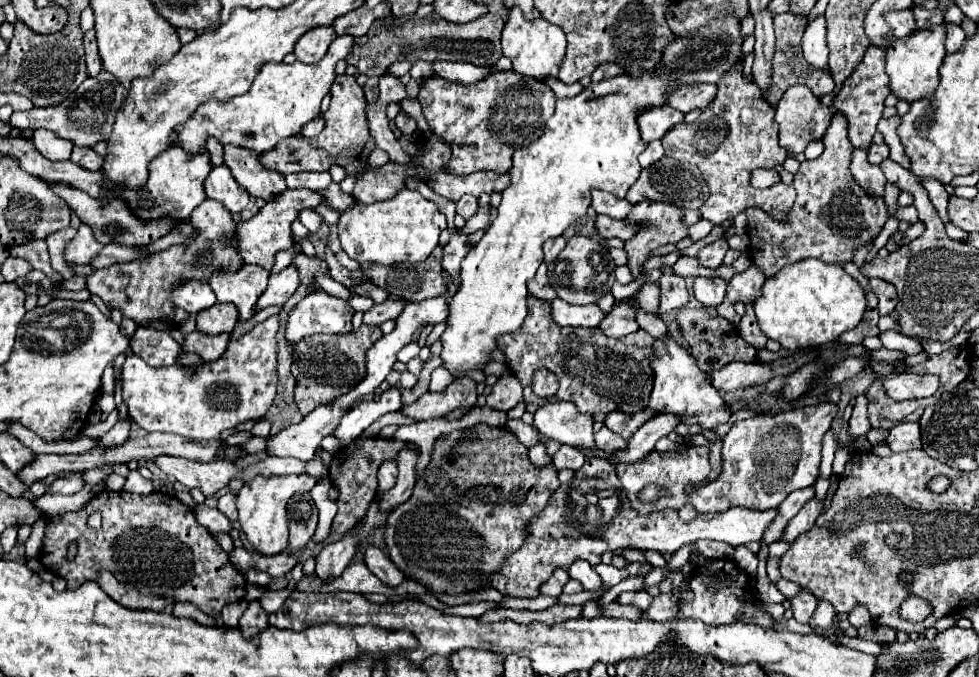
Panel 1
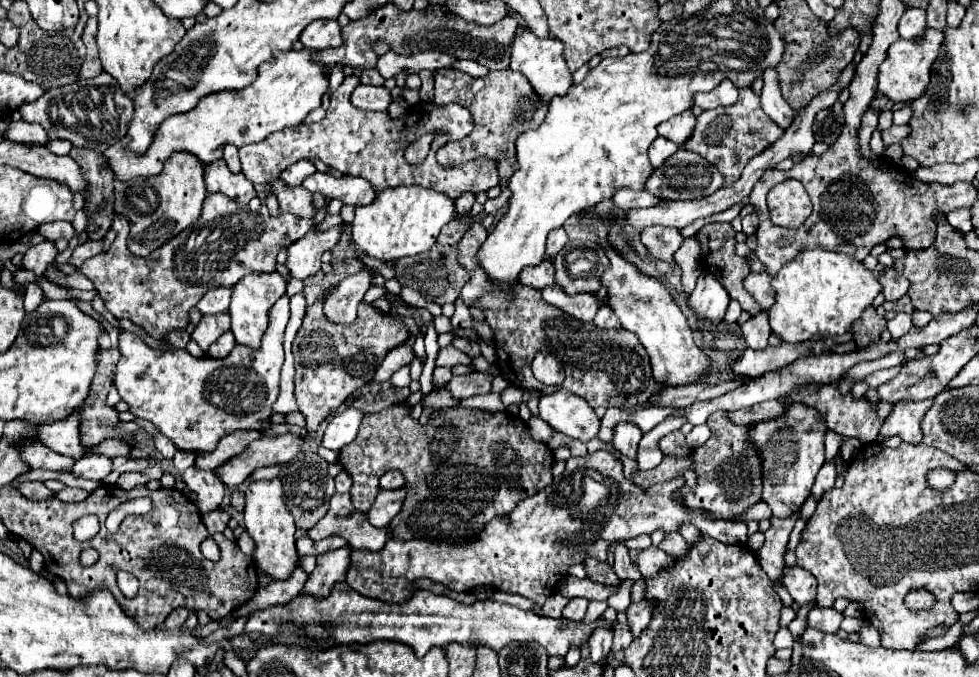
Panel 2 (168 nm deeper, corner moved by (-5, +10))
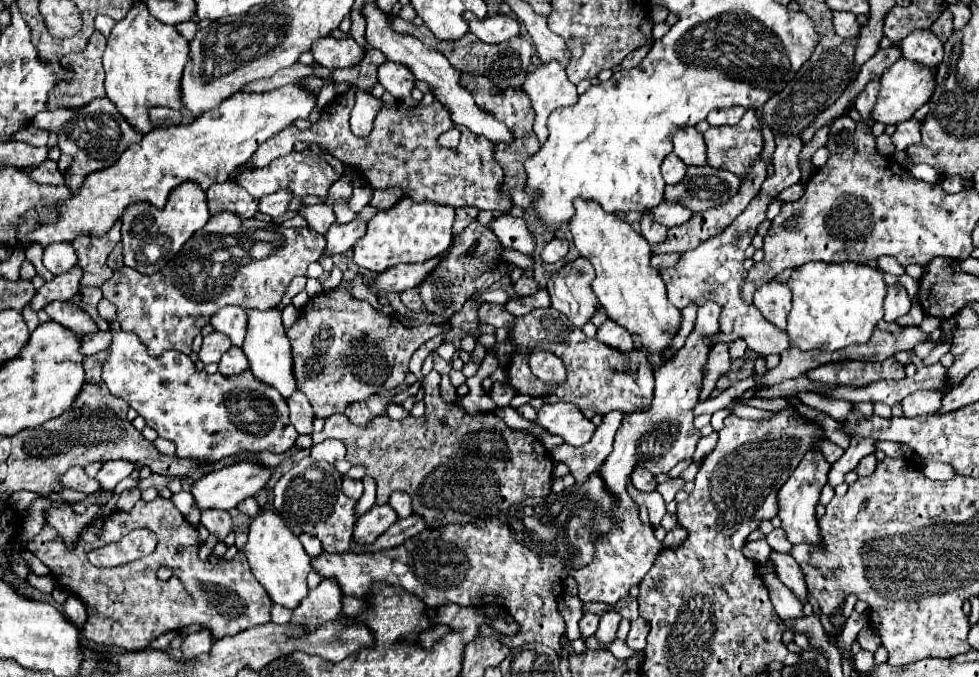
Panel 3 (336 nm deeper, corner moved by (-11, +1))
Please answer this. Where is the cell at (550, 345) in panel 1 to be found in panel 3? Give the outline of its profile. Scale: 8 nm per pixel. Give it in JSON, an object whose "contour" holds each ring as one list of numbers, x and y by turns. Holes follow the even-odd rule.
{"contour":[[482,303,478,309,480,321,496,327,504,327,508,323,516,323,516,327,510,333,510,339,518,347,518,353,512,357,512,363,508,365,508,381,512,387,516,387,520,393,526,393,530,397,538,395,558,395,560,401,574,403,588,419,594,415,606,415,614,409,620,409,624,413,632,413,638,409,646,409,652,403,652,391,654,391,654,369,650,361,646,359,644,351,630,351,620,353,616,349,610,349,608,345,600,343,598,339,588,339,580,333,578,327,572,327,560,311,548,307,548,309,532,309,528,315,514,319,508,315,504,305,496,303],[534,347,544,347,546,351,552,351,556,357,560,357,566,365,566,381,548,387,530,387,530,367,528,367,528,351]]}

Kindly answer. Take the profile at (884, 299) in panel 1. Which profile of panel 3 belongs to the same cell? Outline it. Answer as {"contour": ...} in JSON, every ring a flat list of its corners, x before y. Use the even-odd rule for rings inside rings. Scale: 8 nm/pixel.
{"contour":[[902,285,888,287,888,295,884,299,884,321,894,323,898,317,906,315,912,307,912,301]]}

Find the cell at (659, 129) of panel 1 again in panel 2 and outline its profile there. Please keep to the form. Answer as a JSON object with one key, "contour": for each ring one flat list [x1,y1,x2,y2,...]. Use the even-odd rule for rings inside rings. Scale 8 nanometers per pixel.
{"contour":[[684,110,682,114,676,114,674,118,658,124,658,134,682,146,686,138,692,134,694,124,696,124,696,116,692,114,692,110]]}

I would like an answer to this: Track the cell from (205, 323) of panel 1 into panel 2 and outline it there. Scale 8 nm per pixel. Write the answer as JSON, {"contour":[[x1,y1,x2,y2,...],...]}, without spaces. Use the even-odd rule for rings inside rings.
{"contour":[[230,312,226,314,212,314,212,316,202,316,200,324,192,332,192,338,198,342,202,350,208,350,210,342,216,342,220,334,230,330]]}

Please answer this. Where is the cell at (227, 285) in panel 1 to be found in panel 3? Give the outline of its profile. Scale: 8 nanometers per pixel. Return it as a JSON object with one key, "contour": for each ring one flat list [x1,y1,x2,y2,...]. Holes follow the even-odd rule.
{"contour":[[274,307,270,311,254,309,254,311,246,311,246,313,248,313,248,333,246,333,242,351,246,353,246,357,250,361,250,371,264,385,278,389,280,395,284,397,284,401,288,401,292,397,292,393,296,391,296,383,294,383,294,375,292,375,290,339,286,337,286,331,284,331,284,325,280,319,280,311]]}

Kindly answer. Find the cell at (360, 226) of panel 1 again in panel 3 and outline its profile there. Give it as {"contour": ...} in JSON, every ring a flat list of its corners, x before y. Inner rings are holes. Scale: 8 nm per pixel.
{"contour":[[410,197,398,201,392,209,378,211,370,221,366,235,352,247,354,263,372,273,384,273,398,263,422,263,438,257,452,243,454,209,436,203,416,203]]}

